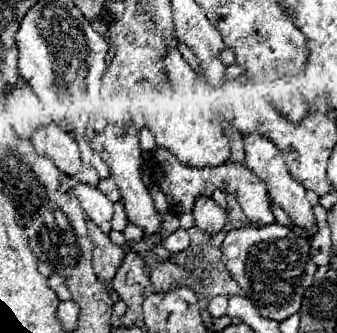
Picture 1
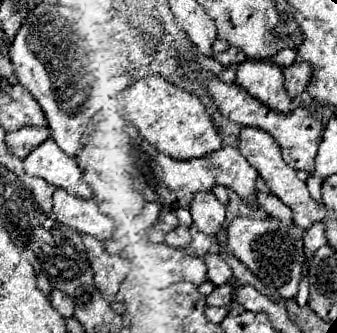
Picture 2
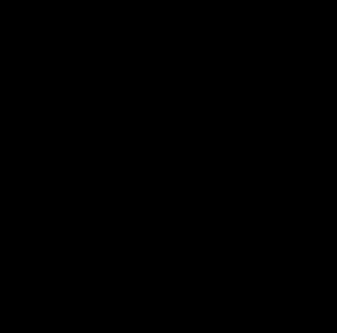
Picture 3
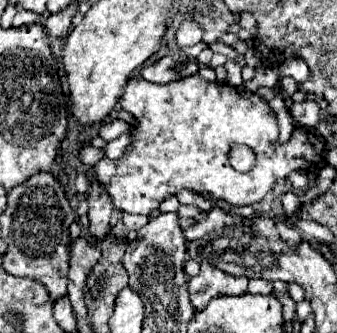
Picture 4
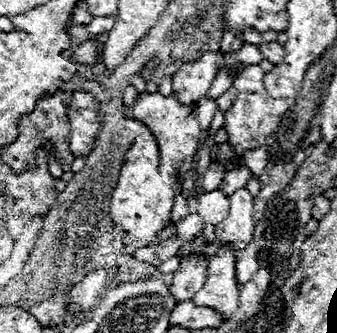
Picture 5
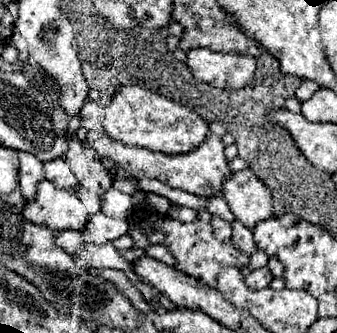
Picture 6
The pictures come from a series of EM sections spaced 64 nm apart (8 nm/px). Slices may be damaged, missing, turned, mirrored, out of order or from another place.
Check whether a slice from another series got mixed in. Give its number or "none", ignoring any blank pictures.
4

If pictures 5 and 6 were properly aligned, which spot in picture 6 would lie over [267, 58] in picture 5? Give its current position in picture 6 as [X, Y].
[253, 268]

